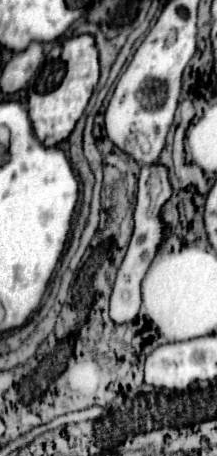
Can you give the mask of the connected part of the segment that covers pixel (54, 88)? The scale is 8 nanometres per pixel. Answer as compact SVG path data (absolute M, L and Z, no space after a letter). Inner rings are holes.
M91 34L63 40L47 56L39 74L29 82L29 118L33 132L45 146L57 146L67 140L81 118L93 88L99 82L99 54Z

